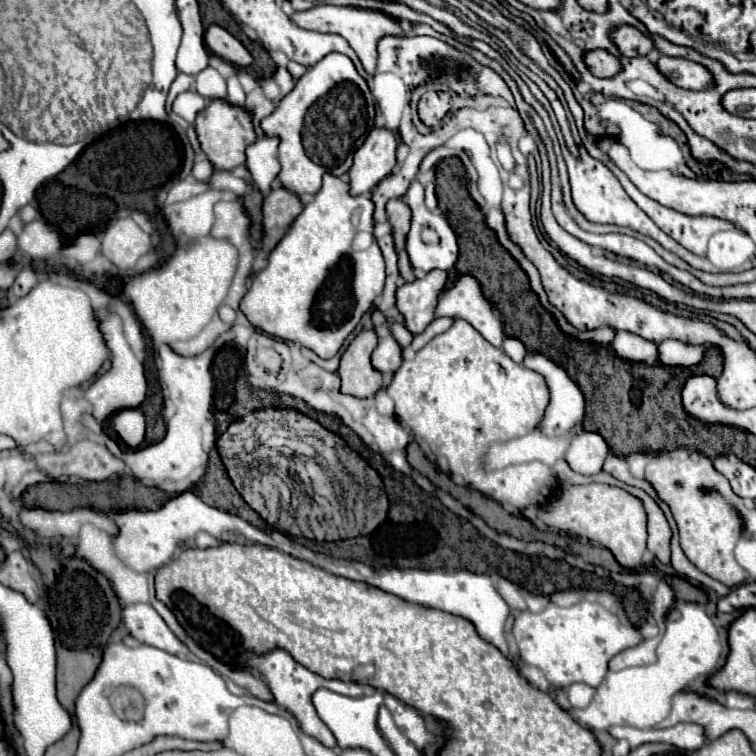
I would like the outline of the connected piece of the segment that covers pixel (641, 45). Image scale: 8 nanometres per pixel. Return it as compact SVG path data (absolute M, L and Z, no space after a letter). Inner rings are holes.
M621 26L613 32L613 42L623 56L647 56L653 50L653 40L633 26Z

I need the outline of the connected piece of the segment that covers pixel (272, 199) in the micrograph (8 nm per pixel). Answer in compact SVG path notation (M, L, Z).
M275 186L263 202L263 228L265 240L263 250L271 252L283 234L291 228L291 222L303 212L303 202L297 194L289 192L283 186Z

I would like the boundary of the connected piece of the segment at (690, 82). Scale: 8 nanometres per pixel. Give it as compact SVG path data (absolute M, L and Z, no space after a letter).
M661 56L657 68L677 86L687 90L705 90L711 88L711 72L697 62L685 58L671 58Z

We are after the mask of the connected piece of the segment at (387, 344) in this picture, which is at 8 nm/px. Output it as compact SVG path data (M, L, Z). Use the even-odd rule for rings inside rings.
M391 334L379 340L379 346L373 352L373 366L387 376L401 366L401 346Z

